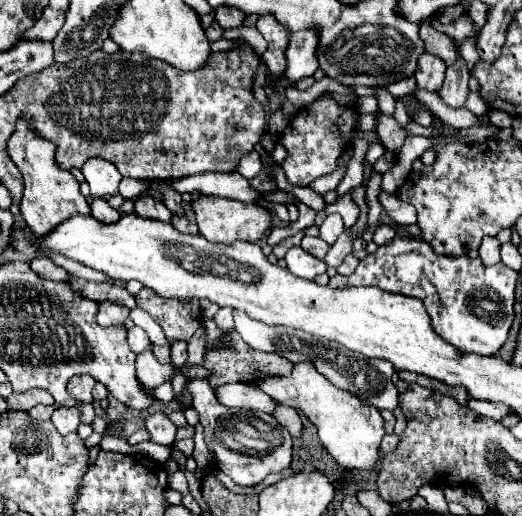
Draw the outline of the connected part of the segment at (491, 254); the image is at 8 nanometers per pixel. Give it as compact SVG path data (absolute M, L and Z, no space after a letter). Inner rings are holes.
M486 238L482 240L482 246L480 246L480 258L486 266L494 266L500 262L500 242L498 238Z

